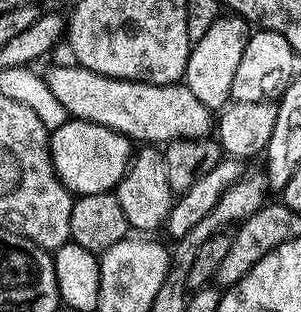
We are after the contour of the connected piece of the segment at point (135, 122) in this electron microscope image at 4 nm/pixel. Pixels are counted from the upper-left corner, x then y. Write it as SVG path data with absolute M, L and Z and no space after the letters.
M76 64L68 65L49 66L43 70L43 77L47 88L51 88L55 100L59 100L62 111L69 118L103 124L105 128L124 134L139 144L168 144L180 138L205 140L214 129L214 111L204 106L195 92L183 84L156 86L146 82L119 80Z

